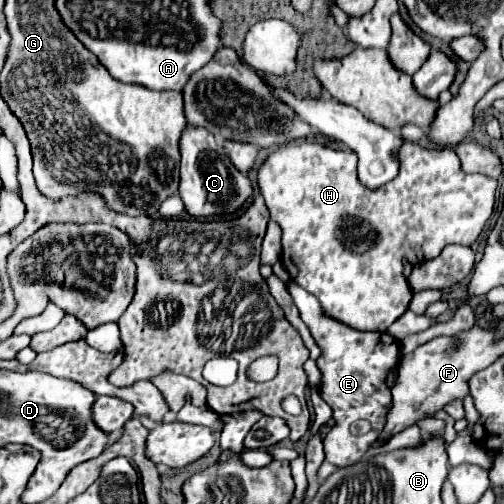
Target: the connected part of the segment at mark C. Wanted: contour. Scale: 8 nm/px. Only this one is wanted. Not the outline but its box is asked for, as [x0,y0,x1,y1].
[179,126,253,220]

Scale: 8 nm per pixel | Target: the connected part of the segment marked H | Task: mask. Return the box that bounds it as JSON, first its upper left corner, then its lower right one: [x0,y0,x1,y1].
[257,141,497,332]

